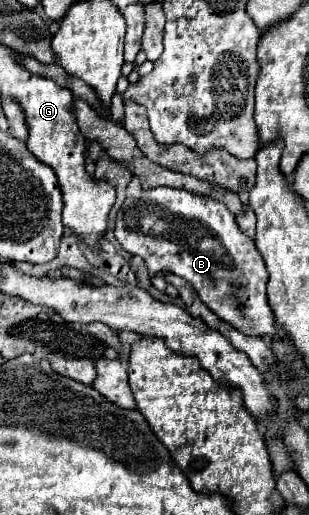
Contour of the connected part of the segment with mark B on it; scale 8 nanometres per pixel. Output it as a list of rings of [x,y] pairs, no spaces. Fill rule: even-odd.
[[[153,188],[143,190],[139,198],[127,198],[117,214],[115,236],[119,244],[133,256],[141,256],[151,274],[173,272],[175,276],[185,278],[197,292],[201,302],[213,310],[221,320],[233,324],[237,330],[247,336],[269,336],[277,338],[279,330],[275,328],[275,316],[267,302],[267,280],[269,272],[265,268],[263,256],[255,248],[255,242],[247,238],[235,224],[235,216],[227,210],[225,204],[199,196],[187,190],[173,188]]]

